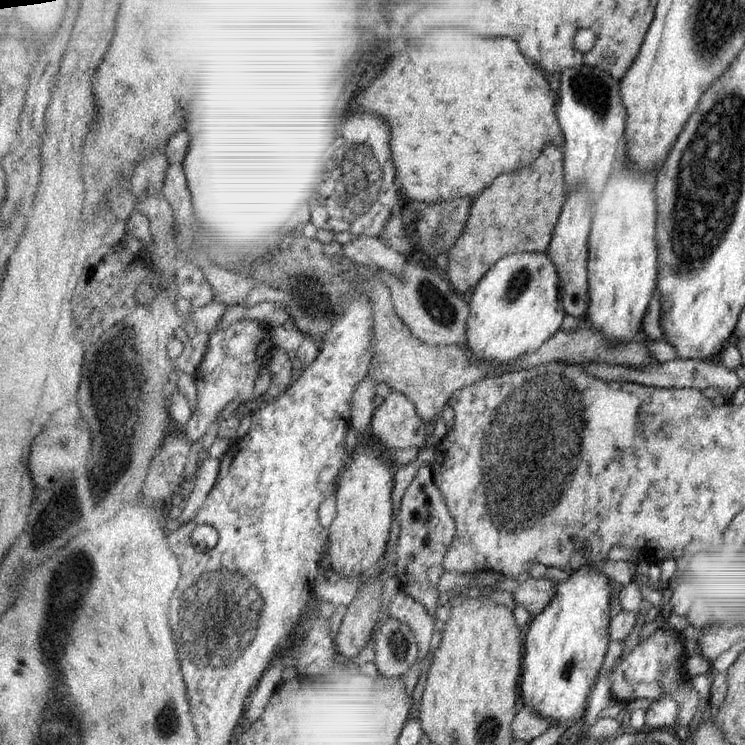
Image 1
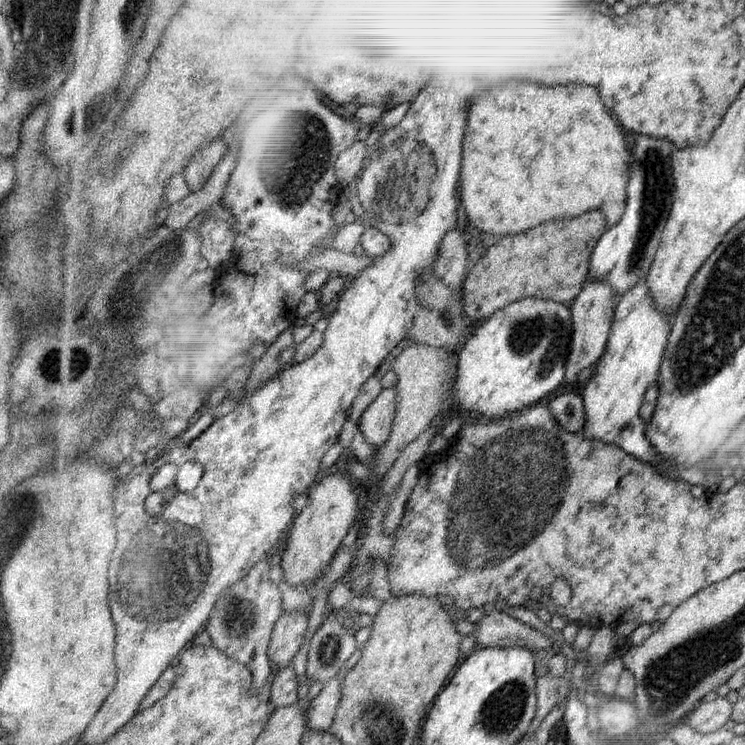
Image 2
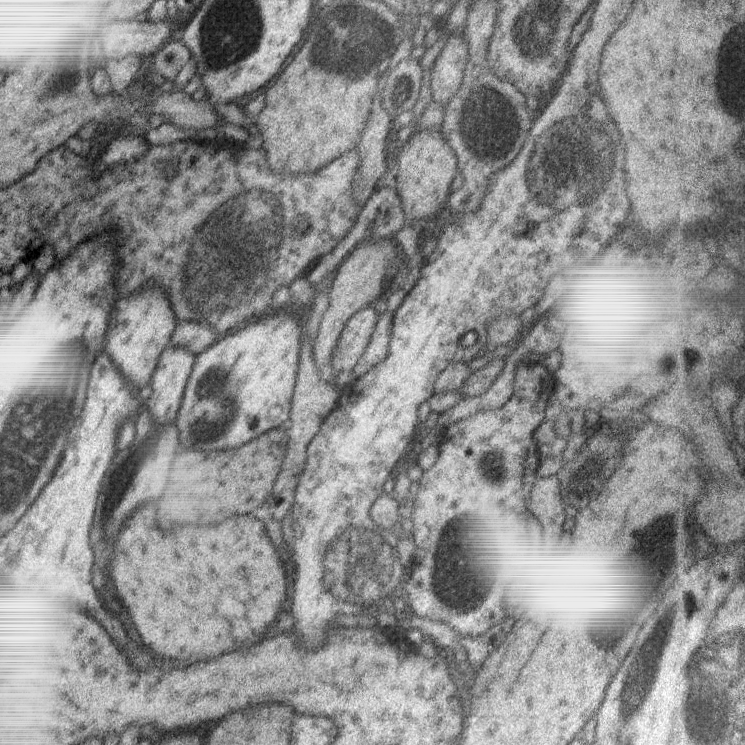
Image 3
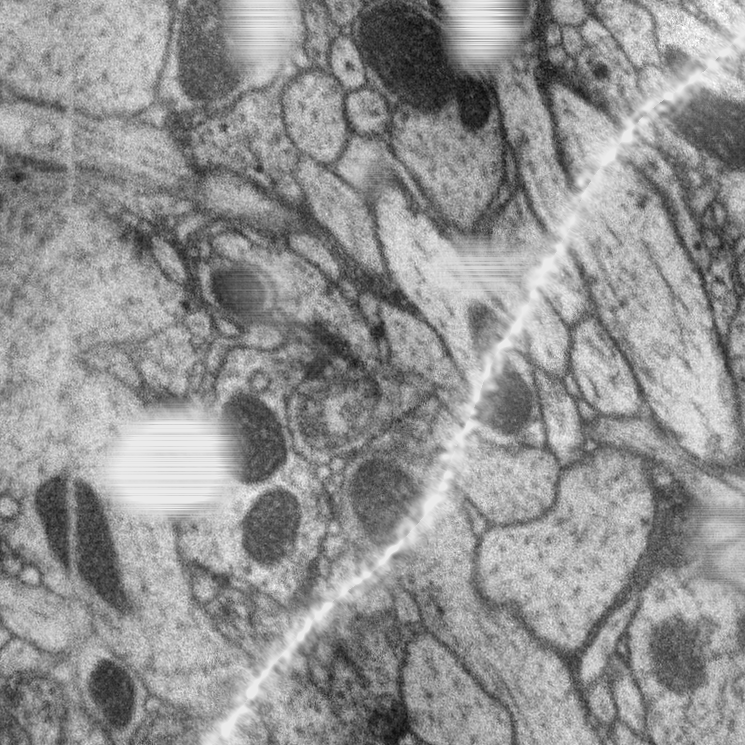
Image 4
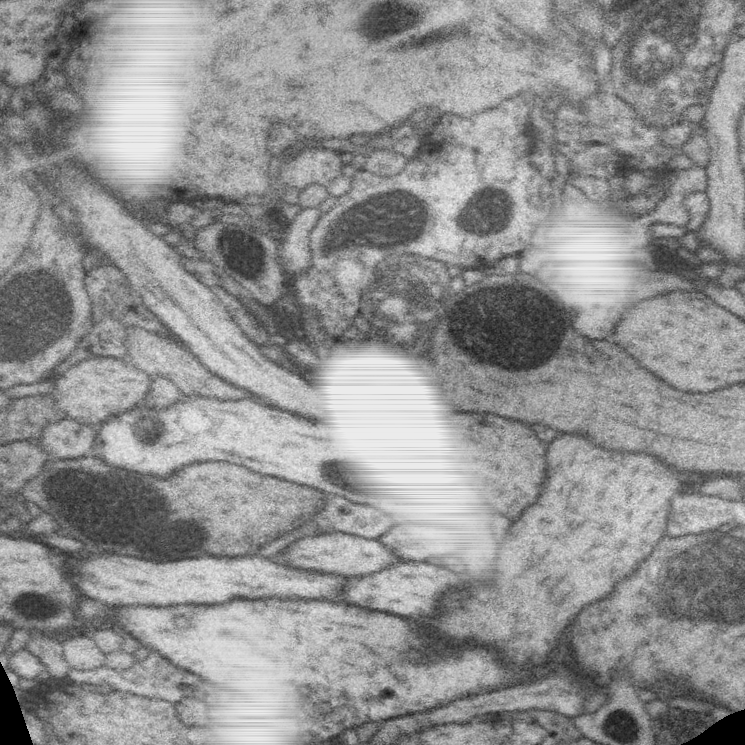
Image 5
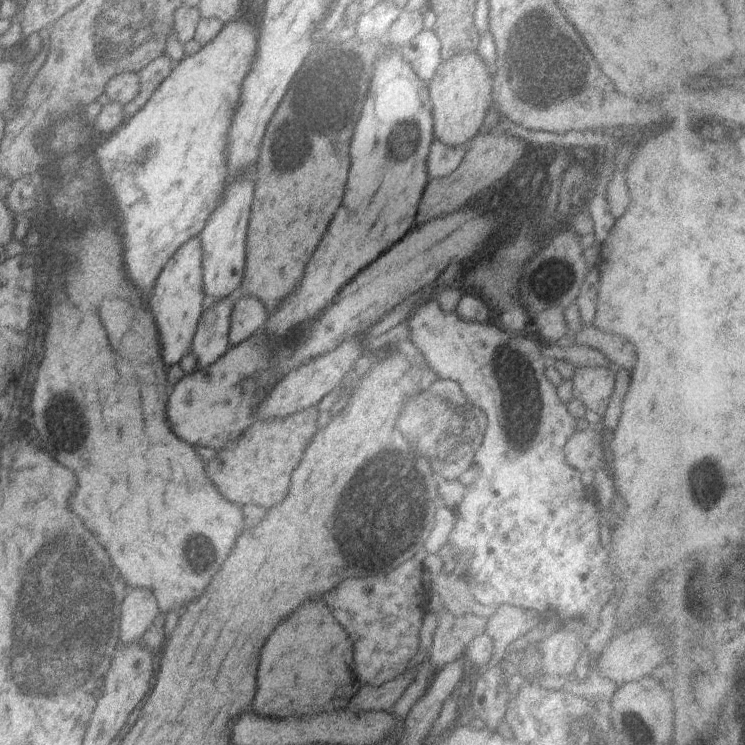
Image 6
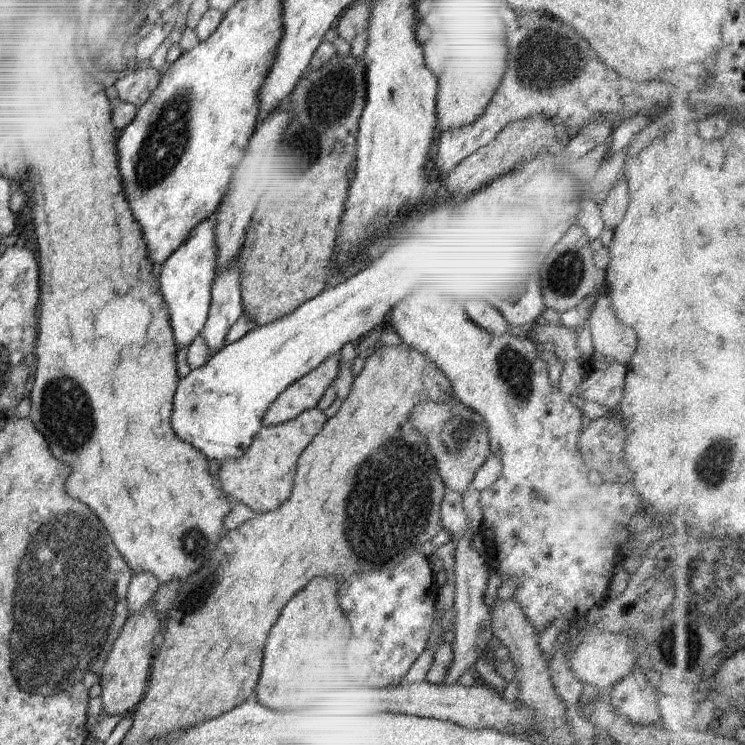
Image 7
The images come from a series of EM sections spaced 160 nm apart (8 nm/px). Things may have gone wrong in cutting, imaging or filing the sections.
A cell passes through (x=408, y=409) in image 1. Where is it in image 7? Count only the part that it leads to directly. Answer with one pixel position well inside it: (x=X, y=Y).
(x=305, y=394)

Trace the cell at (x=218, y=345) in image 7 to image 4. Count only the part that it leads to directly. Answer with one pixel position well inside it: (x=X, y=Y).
(x=562, y=425)

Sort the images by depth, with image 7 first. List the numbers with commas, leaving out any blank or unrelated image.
7, 6, 5, 4, 3, 2, 1

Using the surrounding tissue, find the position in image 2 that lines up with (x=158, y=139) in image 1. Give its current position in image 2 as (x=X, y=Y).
(x=223, y=93)

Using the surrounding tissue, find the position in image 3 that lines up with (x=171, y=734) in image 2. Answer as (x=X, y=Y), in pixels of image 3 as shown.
(x=554, y=0)

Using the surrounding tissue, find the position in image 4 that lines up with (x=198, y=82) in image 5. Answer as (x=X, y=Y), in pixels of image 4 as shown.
(x=47, y=294)

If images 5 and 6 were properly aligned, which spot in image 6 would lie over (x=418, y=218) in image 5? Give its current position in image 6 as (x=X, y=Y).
(x=504, y=466)

